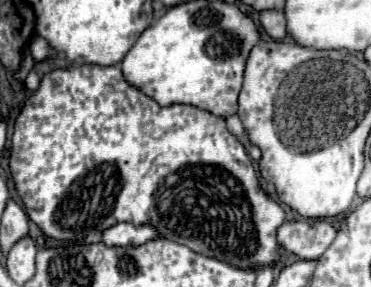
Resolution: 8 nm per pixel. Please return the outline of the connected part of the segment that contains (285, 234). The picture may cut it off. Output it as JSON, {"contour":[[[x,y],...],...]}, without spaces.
{"contour":[[[286,221],[278,229],[280,247],[298,259],[318,259],[334,237],[336,229],[326,221]]]}

